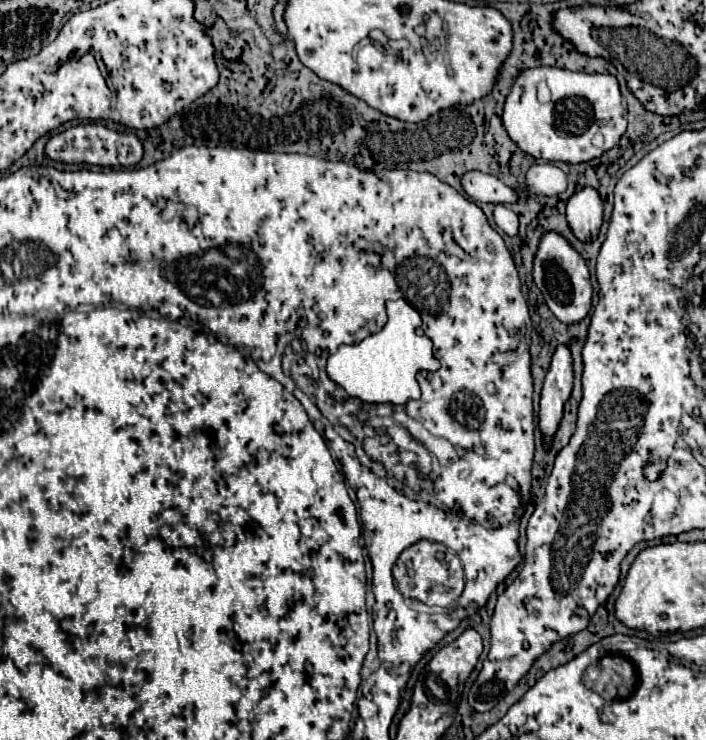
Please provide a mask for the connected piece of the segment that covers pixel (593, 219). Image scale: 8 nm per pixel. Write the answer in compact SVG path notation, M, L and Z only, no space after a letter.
M582 188L568 200L566 220L580 242L594 242L602 226L602 200L596 190Z

